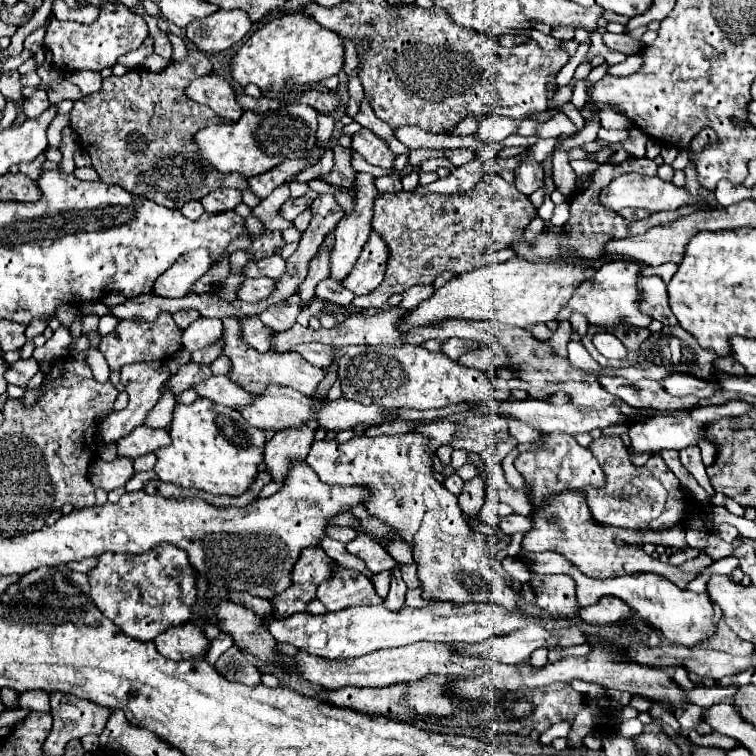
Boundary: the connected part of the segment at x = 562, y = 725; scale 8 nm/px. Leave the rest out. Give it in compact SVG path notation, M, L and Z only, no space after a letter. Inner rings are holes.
M560 722L551 726L546 732L541 734L539 741L543 745L551 744L556 738L566 737L571 731L572 724L569 722Z

